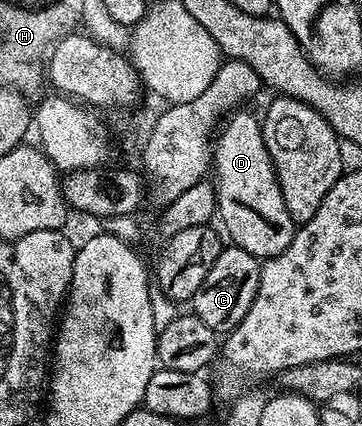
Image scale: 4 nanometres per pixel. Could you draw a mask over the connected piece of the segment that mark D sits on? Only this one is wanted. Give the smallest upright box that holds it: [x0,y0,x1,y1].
[210,108,298,260]

